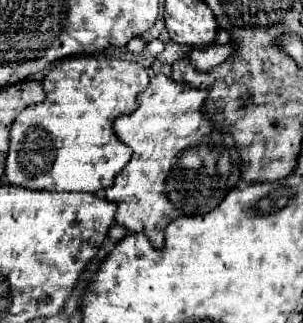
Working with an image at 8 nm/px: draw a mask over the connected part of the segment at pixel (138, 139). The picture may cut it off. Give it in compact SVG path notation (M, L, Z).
M155 75L151 77L145 93L139 95L139 107L133 113L119 115L113 123L115 135L133 149L133 157L127 167L115 177L115 183L105 189L105 197L117 203L115 223L125 227L131 233L143 233L149 237L155 249L163 247L163 229L165 225L179 215L201 215L215 209L223 197L237 185L239 177L239 153L233 149L233 137L227 137L217 131L211 121L201 113L207 91L195 89L183 83L175 83L171 77Z

